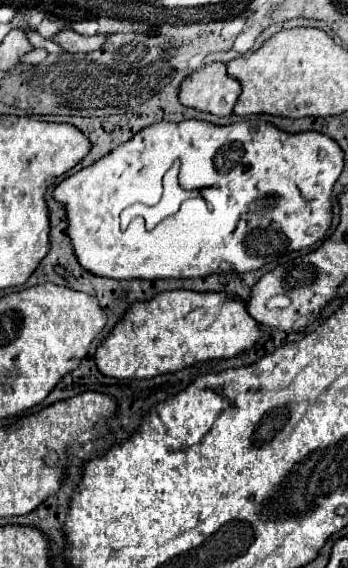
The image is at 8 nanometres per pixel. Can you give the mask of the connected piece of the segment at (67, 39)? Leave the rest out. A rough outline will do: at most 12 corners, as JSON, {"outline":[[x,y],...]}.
{"outline":[[65,29],[55,39],[67,53],[89,53],[111,35],[83,37]]}

